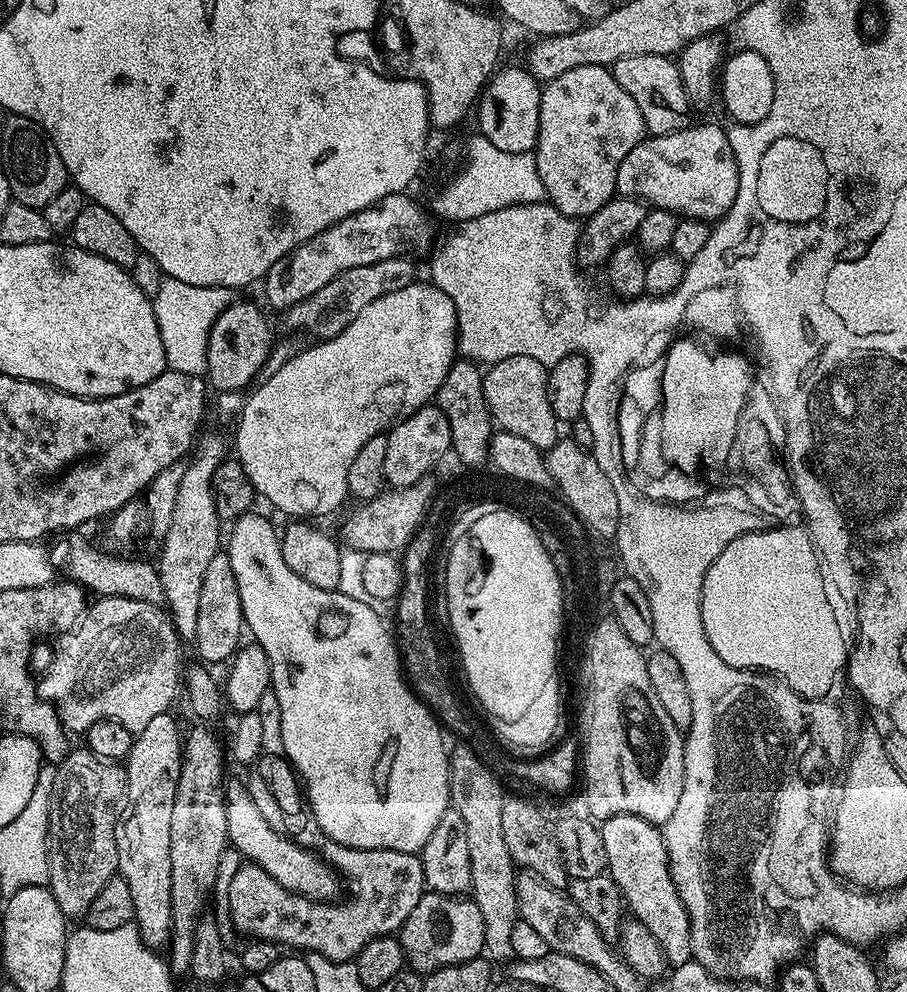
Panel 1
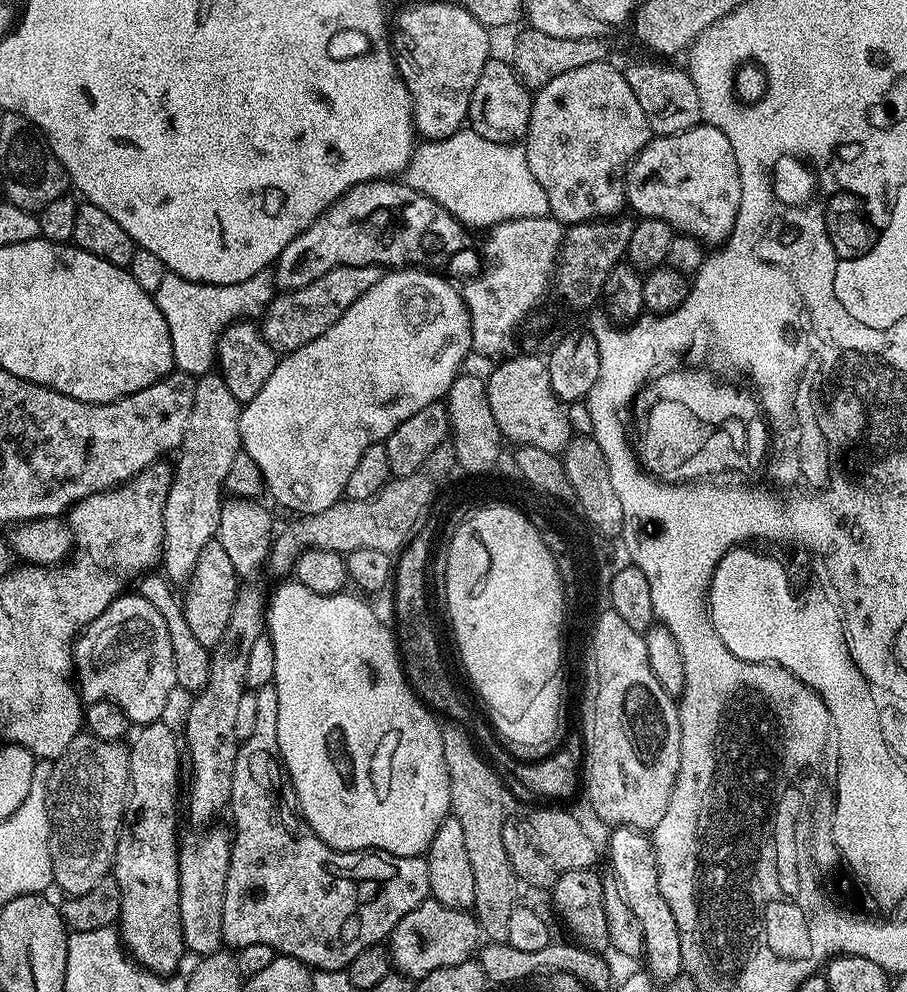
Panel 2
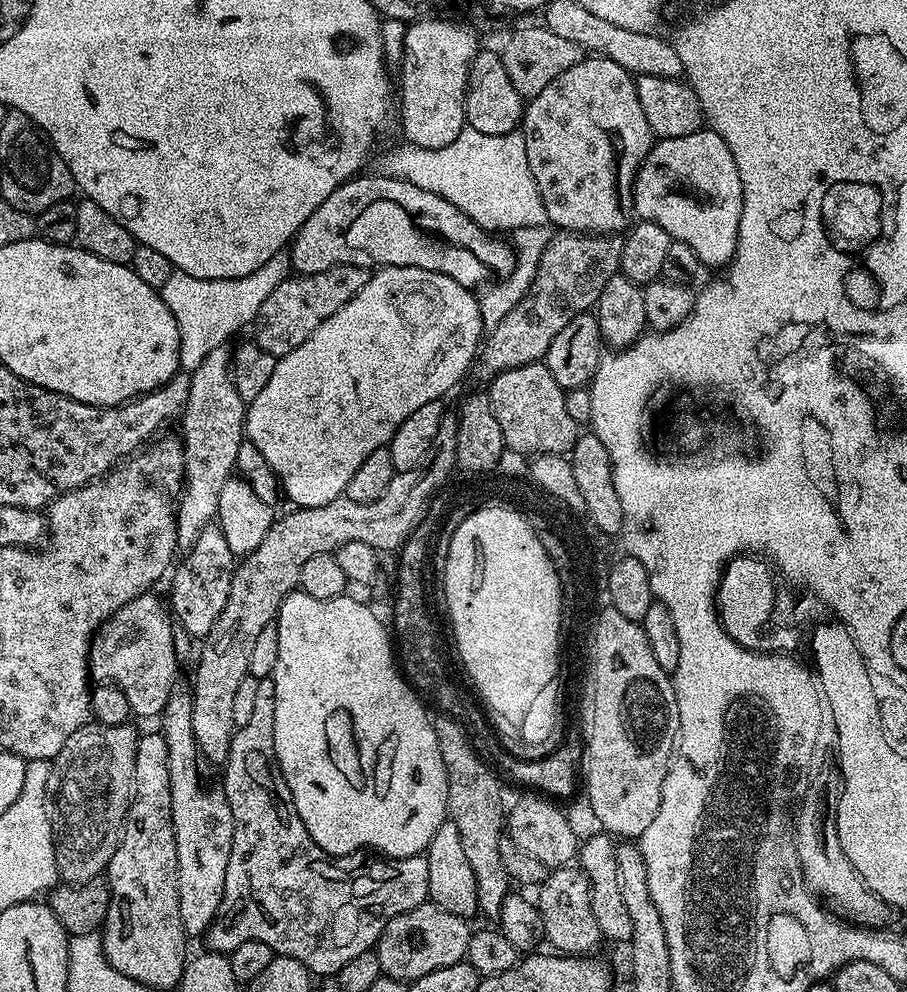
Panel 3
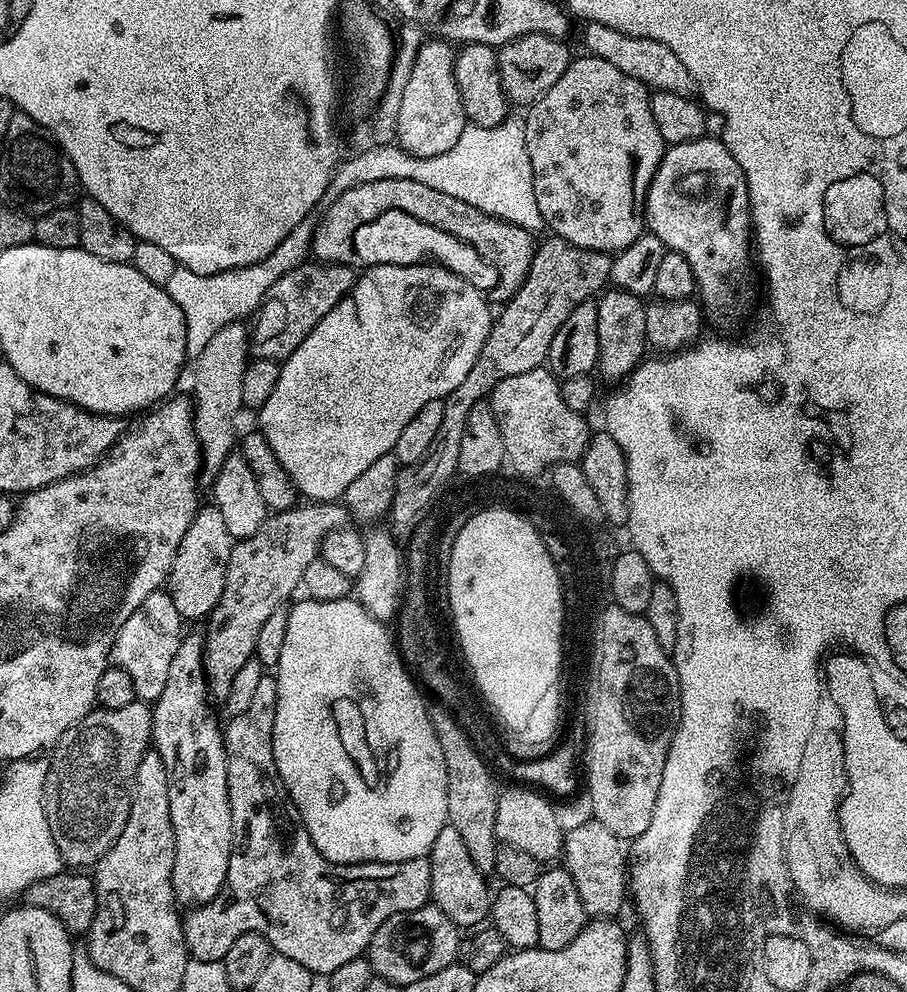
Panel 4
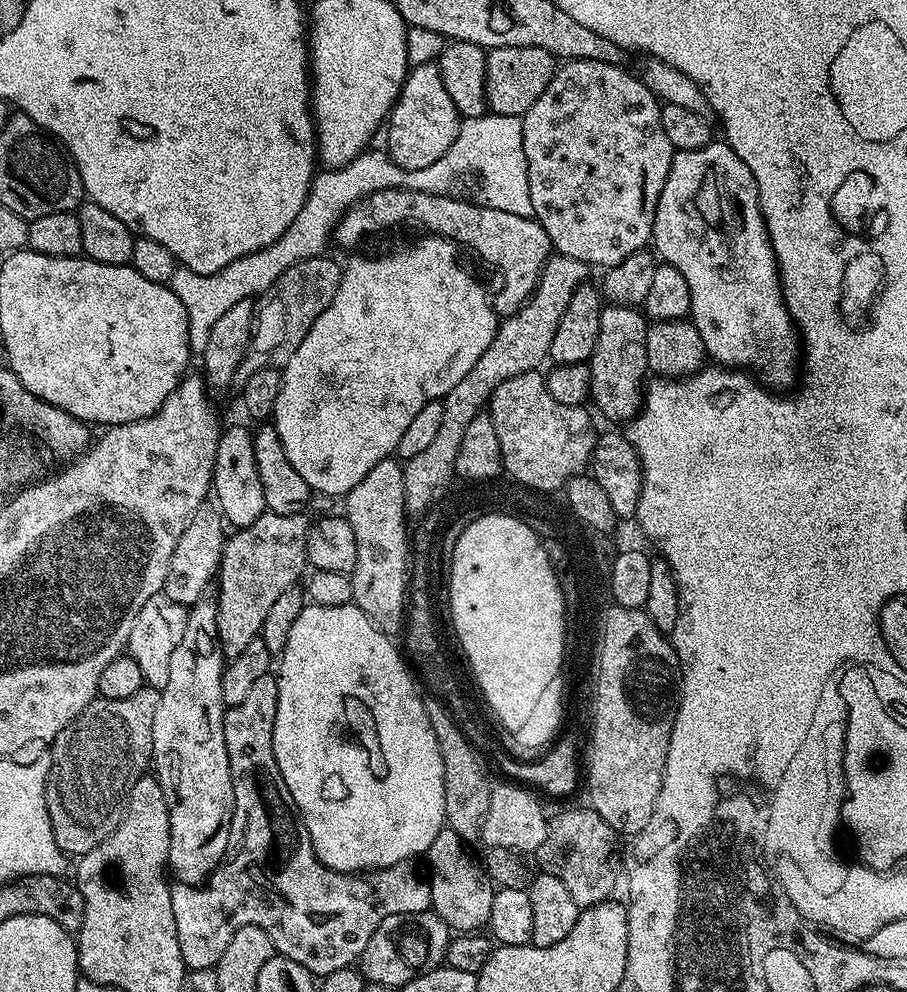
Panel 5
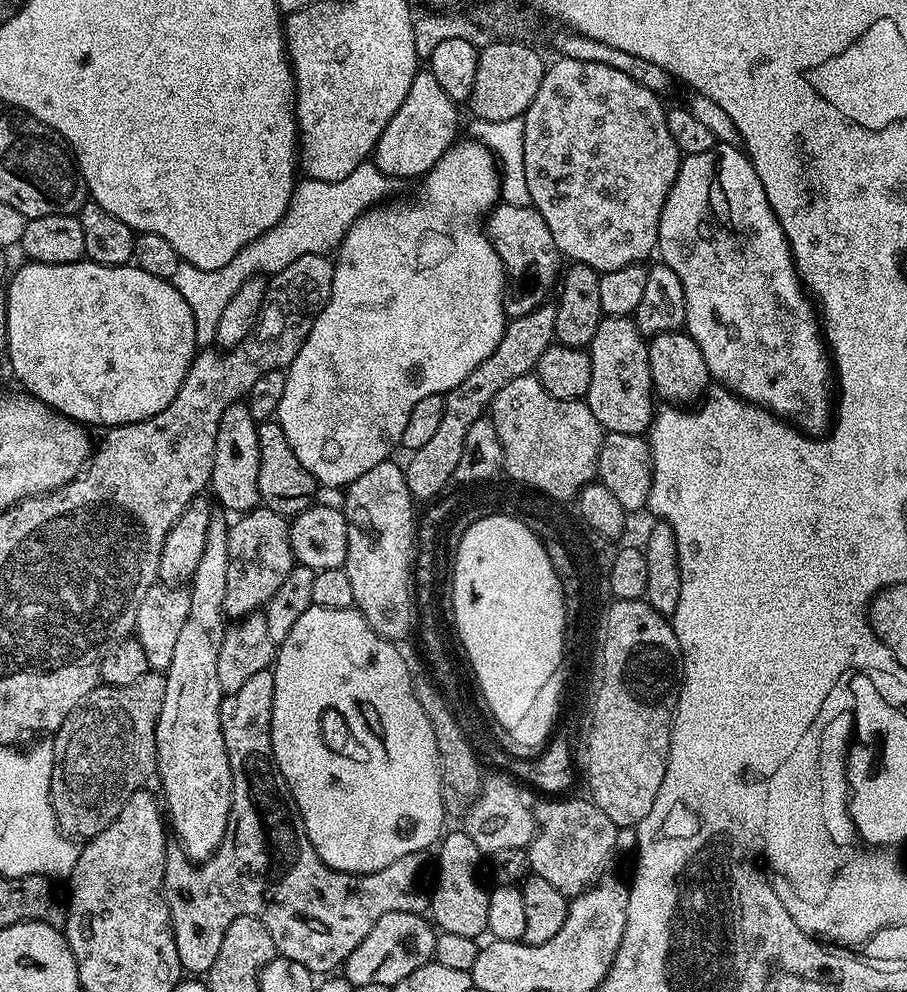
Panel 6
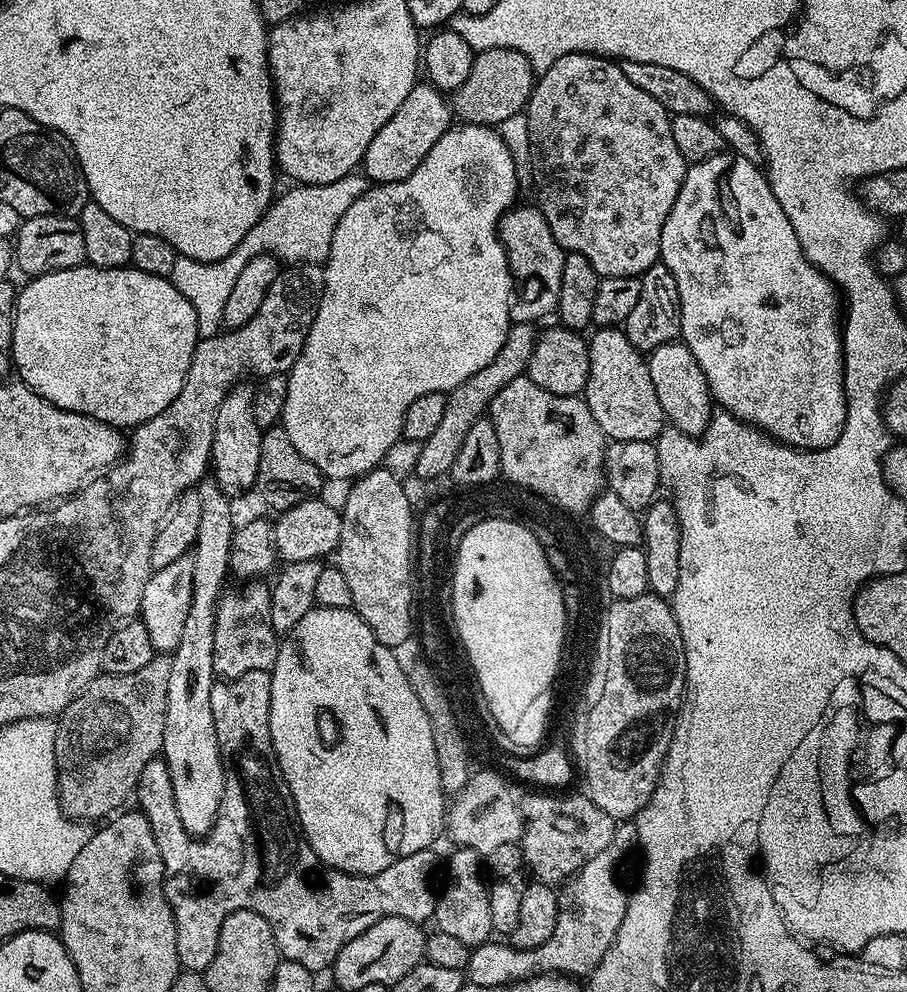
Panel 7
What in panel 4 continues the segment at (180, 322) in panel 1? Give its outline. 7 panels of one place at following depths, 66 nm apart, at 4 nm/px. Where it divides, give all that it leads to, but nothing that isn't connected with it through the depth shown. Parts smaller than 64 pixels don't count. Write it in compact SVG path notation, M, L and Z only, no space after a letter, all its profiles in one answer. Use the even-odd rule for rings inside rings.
M311 219L303 220L262 262L251 264L245 268L226 270L222 274L194 274L194 270L177 267L166 286L170 298L182 310L182 318L186 318L186 350L188 356L195 358L202 354L203 348L210 343L210 338L222 330L222 326L235 324L251 317L263 304L270 286L282 278L282 274L290 274L298 265L309 259L312 250L312 233L314 224Z

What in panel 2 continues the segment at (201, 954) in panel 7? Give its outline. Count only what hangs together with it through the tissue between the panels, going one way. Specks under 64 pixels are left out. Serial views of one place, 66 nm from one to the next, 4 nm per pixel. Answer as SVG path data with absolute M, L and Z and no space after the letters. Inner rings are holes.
M271 683L255 689L255 693L258 710L254 717L254 730L250 730L250 734L243 737L242 743L237 747L236 761L232 771L230 812L232 808L232 820L236 823L236 832L234 828L230 866L228 867L228 877L226 878L226 894L224 895L224 905L222 906L220 938L232 950L239 950L242 946L261 944L262 946L270 946L279 955L292 956L295 960L300 960L308 965L309 969L321 972L338 972L347 969L348 964L354 962L354 958L358 958L358 954L362 954L362 950L375 948L381 941L391 936L394 926L398 926L401 918L406 914L410 914L410 910L417 908L423 900L429 899L428 862L423 855L395 856L389 852L381 852L379 850L337 852L335 848L332 848L326 842L322 842L322 838L318 838L318 834L314 834L312 829L302 822L301 817L294 811L291 803L289 803L290 805L279 804L276 801L276 795L280 792L279 786L276 785L276 775L279 772L281 775L282 768L278 763L280 754L280 747L278 746L278 690L275 683Z

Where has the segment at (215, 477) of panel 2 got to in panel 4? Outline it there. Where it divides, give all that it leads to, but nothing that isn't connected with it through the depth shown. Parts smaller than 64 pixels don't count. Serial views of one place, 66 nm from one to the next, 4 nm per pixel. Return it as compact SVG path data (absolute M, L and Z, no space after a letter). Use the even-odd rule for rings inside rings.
M237 322L222 326L202 354L194 358L196 373L192 376L191 399L194 401L196 437L200 443L202 472L205 477L214 478L220 473L222 462L237 447L236 415L242 412L242 374L250 359L250 328L247 323Z

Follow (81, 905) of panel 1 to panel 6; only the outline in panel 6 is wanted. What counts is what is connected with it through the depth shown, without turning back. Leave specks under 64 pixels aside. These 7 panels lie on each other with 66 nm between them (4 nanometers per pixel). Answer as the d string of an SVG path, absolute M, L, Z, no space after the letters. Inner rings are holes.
M156 670L147 672L142 678L138 678L138 682L130 682L130 686L110 686L101 683L70 713L66 722L62 722L62 726L51 737L54 766L50 778L50 798L52 799L52 809L56 815L56 825L65 836L75 838L80 842L87 842L92 837L102 834L102 830L106 830L106 826L110 826L110 822L114 822L114 818L118 818L118 814L122 814L122 806L126 806L130 794L141 791L147 785L144 783L151 776L153 779L156 772L156 727L158 726L158 714L162 714L162 698L166 698L166 682L163 675Z

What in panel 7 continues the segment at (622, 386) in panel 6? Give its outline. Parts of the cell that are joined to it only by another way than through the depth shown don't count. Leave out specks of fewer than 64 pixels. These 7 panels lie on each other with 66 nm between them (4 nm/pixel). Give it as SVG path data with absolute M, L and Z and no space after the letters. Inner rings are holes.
M597 327L595 331L588 340L590 370L582 393L590 414L594 414L594 422L598 422L609 441L655 441L666 427L666 417L662 402L658 402L654 382L650 382L645 353L640 352L630 338L626 338L623 327Z

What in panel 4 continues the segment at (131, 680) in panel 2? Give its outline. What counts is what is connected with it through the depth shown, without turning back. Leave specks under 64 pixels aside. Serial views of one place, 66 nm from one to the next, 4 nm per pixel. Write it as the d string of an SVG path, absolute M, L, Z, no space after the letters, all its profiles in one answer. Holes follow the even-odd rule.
M161 590L150 594L146 602L136 611L135 616L126 618L118 630L112 644L111 663L117 668L126 670L134 682L137 697L145 702L154 702L166 686L166 677L170 674L170 662L174 659L174 650L178 650L182 639L182 621L174 602L167 591Z

